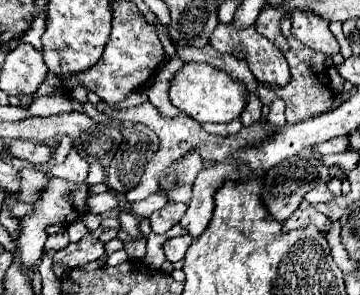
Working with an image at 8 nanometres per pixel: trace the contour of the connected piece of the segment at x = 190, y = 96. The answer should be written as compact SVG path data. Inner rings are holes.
M187 62L183 68L173 76L169 86L169 100L177 106L183 114L191 116L197 122L231 122L241 116L245 106L245 86L231 80L225 72L201 64L201 62Z

